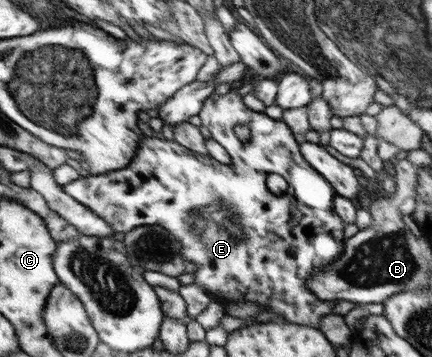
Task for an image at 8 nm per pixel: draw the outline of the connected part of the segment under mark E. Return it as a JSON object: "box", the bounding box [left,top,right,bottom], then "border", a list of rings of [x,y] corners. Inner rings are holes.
{"box":[62,84,343,329],"border":[[[239,84],[232,85],[231,89],[224,96],[218,96],[214,92],[205,99],[203,105],[201,105],[200,114],[197,114],[199,120],[201,120],[201,126],[205,127],[207,131],[212,136],[212,140],[217,142],[221,147],[223,147],[231,162],[229,165],[221,164],[207,156],[201,156],[195,151],[189,150],[187,147],[180,146],[179,143],[173,140],[158,140],[157,138],[148,138],[143,136],[141,140],[140,150],[138,150],[137,157],[133,159],[129,167],[113,171],[111,173],[106,173],[105,175],[94,176],[90,174],[84,178],[73,181],[71,184],[66,184],[62,186],[64,191],[71,195],[76,201],[89,207],[95,214],[104,218],[109,224],[112,224],[113,231],[115,231],[115,236],[120,236],[123,232],[131,232],[139,226],[160,226],[166,232],[169,232],[175,240],[181,244],[180,253],[183,255],[185,260],[189,260],[196,265],[193,274],[193,284],[196,284],[199,288],[202,288],[207,292],[214,300],[218,302],[231,301],[231,302],[257,302],[260,304],[260,309],[269,309],[276,312],[281,316],[284,322],[290,322],[291,324],[297,324],[301,326],[309,326],[311,328],[318,329],[321,325],[322,316],[326,314],[331,314],[331,306],[333,306],[333,301],[321,301],[319,300],[306,285],[306,280],[312,276],[313,272],[318,272],[322,270],[324,266],[332,264],[338,256],[342,253],[343,246],[343,222],[339,220],[339,215],[334,211],[333,208],[333,197],[336,195],[336,191],[332,189],[323,176],[317,174],[316,170],[309,166],[308,162],[305,162],[303,154],[299,150],[299,140],[293,137],[293,134],[289,131],[289,128],[280,120],[271,120],[269,117],[265,116],[263,113],[252,112],[249,108],[243,105],[242,98],[238,95],[236,91],[239,88]],[[237,125],[243,125],[247,130],[249,130],[249,138],[245,142],[239,142],[239,140],[233,134],[233,127]],[[273,174],[277,174],[287,183],[287,190],[273,190],[273,186],[269,186],[269,178],[273,178]],[[291,206],[295,206],[303,218],[297,222],[297,226],[289,228],[289,210]]]}

